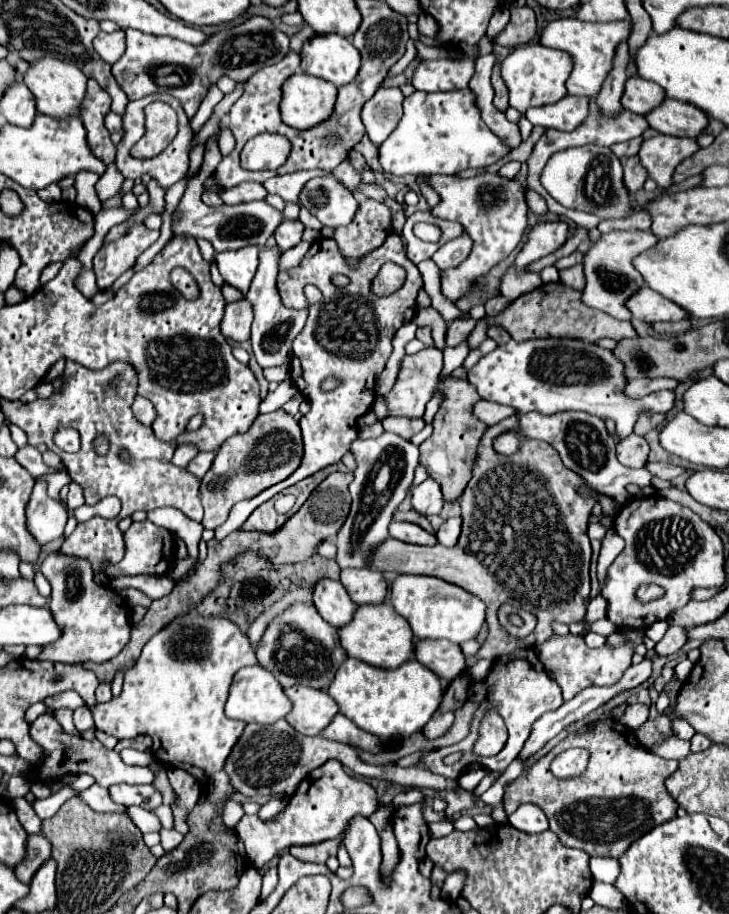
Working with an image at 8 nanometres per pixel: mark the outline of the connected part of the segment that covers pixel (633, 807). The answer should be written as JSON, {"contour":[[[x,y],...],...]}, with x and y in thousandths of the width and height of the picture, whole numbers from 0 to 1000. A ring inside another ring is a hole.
{"contour":[[[815,789],[796,800],[782,802],[754,824],[741,828],[711,852],[691,861],[691,885],[705,889],[716,879],[738,881],[754,900],[754,909],[787,929],[809,938],[850,938],[864,922],[897,907],[900,903],[927,894],[930,879],[916,870],[911,854],[930,841],[927,833],[908,830],[875,815],[867,798],[850,789]],[[798,817],[809,824],[807,839],[785,852],[765,852],[754,844],[757,830],[782,819]]]}

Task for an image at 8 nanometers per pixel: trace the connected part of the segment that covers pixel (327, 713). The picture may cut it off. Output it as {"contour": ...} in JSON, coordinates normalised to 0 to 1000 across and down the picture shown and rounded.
{"contour":[[[403,749],[392,752],[390,758],[401,767],[401,776],[392,782],[392,789],[417,804],[439,804],[464,780],[461,767],[447,756]]]}

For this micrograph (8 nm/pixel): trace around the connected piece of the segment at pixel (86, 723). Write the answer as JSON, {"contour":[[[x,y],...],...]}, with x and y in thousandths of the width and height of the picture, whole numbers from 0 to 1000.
{"contour":[[[107,774],[102,776],[102,795],[107,800],[118,800],[123,795],[129,795],[129,789],[126,789],[126,780],[121,774]]]}

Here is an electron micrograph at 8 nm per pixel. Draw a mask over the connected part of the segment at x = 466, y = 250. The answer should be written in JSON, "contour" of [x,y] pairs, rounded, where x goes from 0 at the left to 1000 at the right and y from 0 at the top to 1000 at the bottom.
{"contour":[[[634,255],[631,259],[615,264],[612,268],[606,268],[595,279],[595,288],[604,292],[604,296],[612,296],[612,294],[620,294],[620,292],[628,292],[647,275],[647,261],[642,255]]]}

